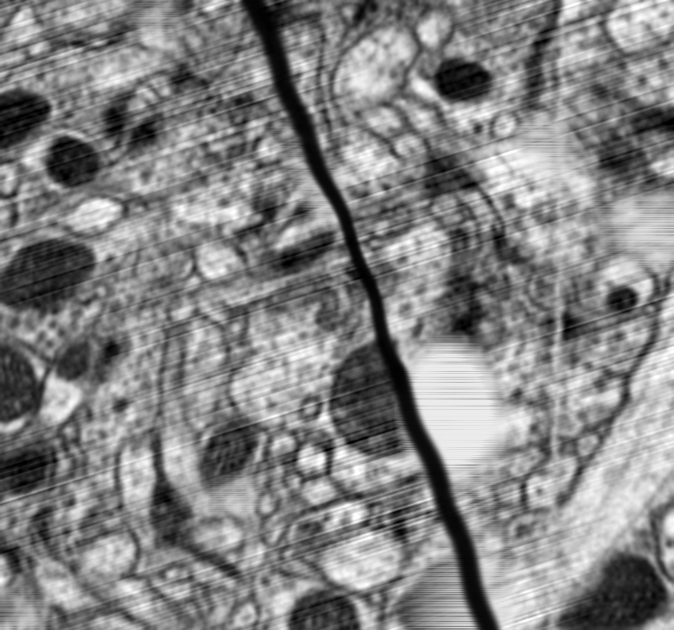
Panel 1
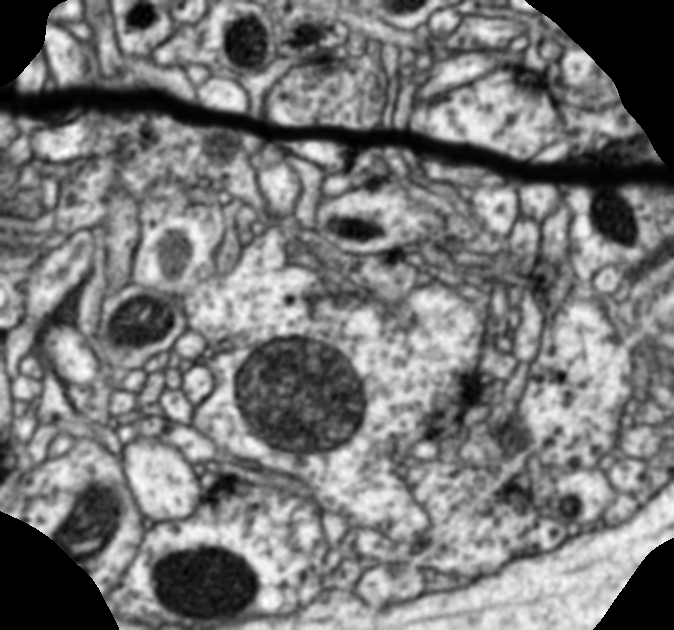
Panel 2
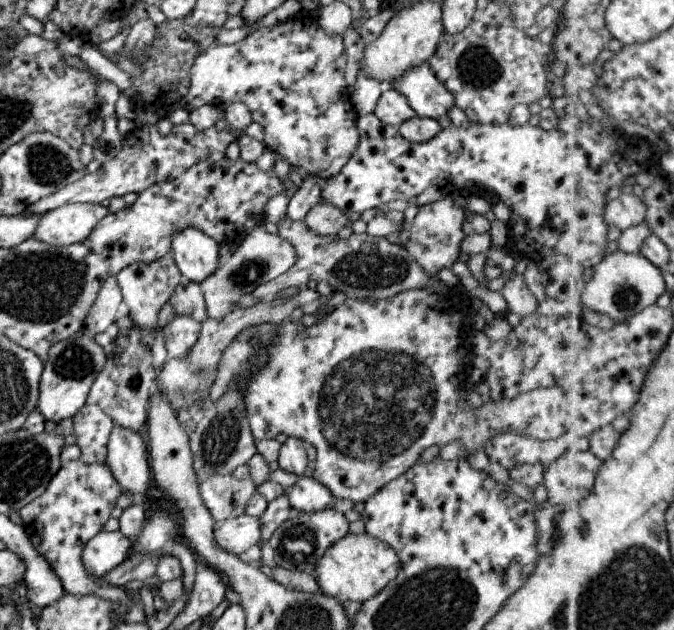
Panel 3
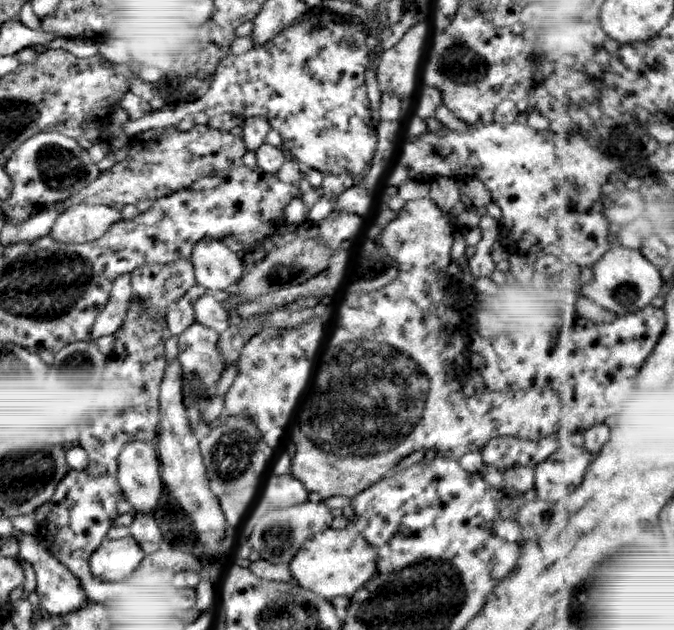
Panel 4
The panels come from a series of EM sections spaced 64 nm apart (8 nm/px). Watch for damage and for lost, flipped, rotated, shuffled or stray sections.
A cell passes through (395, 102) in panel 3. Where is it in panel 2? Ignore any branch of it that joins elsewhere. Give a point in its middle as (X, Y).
(539, 199)

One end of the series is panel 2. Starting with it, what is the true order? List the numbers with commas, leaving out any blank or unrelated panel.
2, 1, 4, 3

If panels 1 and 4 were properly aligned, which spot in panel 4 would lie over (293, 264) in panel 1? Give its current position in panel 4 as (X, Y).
(299, 277)

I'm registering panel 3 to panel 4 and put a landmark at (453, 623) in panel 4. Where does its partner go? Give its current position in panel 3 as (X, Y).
(466, 627)

